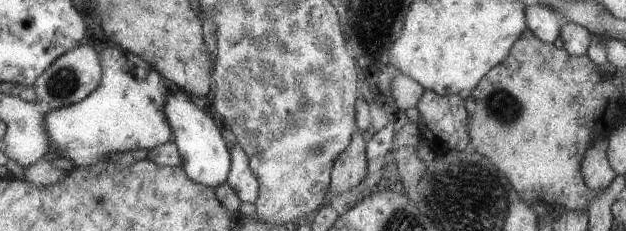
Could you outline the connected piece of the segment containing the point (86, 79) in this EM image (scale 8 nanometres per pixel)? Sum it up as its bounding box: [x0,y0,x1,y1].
[33,45,101,110]

